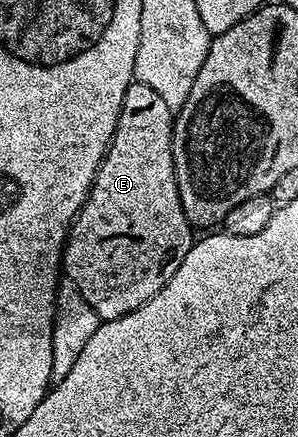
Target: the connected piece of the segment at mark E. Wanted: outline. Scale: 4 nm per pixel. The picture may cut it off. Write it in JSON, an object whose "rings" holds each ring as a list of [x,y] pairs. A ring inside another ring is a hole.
{"rings":[[[133,81],[86,203],[70,223],[61,269],[101,321],[116,320],[140,308],[172,276],[196,241],[184,216],[174,175],[174,114],[146,83]]]}

